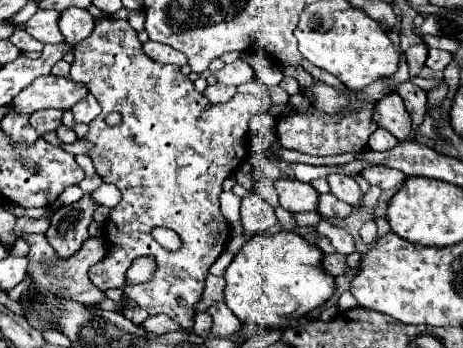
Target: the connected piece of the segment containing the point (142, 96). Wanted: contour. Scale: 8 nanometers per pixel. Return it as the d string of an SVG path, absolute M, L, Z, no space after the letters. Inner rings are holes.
M103 17L95 23L93 35L89 35L85 43L77 43L73 49L75 61L69 77L85 83L103 107L99 117L89 125L89 133L85 137L87 141L95 143L95 147L89 151L89 157L95 163L97 175L101 175L105 183L113 183L123 195L121 203L111 211L111 223L105 225L109 253L103 261L91 267L89 277L103 291L121 287L133 301L139 303L139 307L149 311L149 315L167 313L189 331L193 325L193 305L201 299L209 267L221 255L231 235L229 223L219 211L219 193L223 191L223 181L231 177L245 161L245 137L249 131L249 121L253 115L263 111L263 103L255 95L235 93L231 101L209 107L209 99L195 91L189 77L183 75L177 65L157 63L145 55L143 43L137 39L137 31L129 25L129 21ZM113 111L123 115L123 123L119 127L109 127L105 123L105 117ZM153 227L173 229L179 233L183 247L177 253L163 249L151 237ZM141 255L153 255L157 259L153 279L143 285L125 285L125 271L133 259Z

